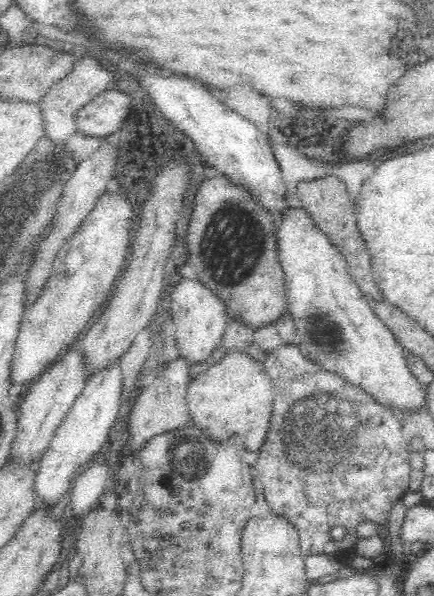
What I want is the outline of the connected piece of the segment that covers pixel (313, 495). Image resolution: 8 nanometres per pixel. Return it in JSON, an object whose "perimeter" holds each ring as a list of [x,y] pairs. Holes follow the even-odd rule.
{"perimeter":[[[280,344],[280,346],[273,348],[267,352],[266,359],[263,362],[264,373],[270,378],[272,384],[274,384],[274,390],[276,390],[276,402],[274,402],[274,418],[272,418],[272,424],[270,424],[270,432],[268,432],[268,442],[264,444],[260,456],[258,456],[258,462],[256,462],[256,476],[258,480],[264,484],[264,492],[266,492],[266,500],[272,508],[272,512],[276,516],[282,516],[286,518],[290,524],[294,524],[294,528],[298,530],[298,536],[300,536],[300,550],[304,556],[308,554],[322,554],[326,556],[332,556],[338,558],[340,562],[344,563],[346,560],[355,557],[357,554],[357,548],[355,544],[359,541],[357,536],[356,527],[361,522],[374,522],[380,527],[384,527],[387,522],[387,518],[400,501],[402,496],[408,492],[408,484],[410,484],[410,449],[408,450],[409,443],[402,438],[402,428],[400,428],[400,422],[396,420],[396,416],[392,414],[386,407],[380,406],[376,401],[369,399],[360,388],[353,387],[348,382],[342,380],[336,374],[323,370],[317,363],[309,360],[306,356],[300,353],[300,349],[294,344],[289,345]],[[332,526],[342,526],[346,530],[346,534],[350,538],[326,538],[330,536],[328,532]]]}

